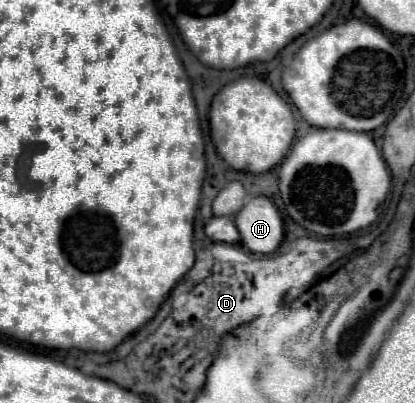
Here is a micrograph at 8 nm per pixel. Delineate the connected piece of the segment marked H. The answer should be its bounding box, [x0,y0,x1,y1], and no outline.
[234,197,284,253]

